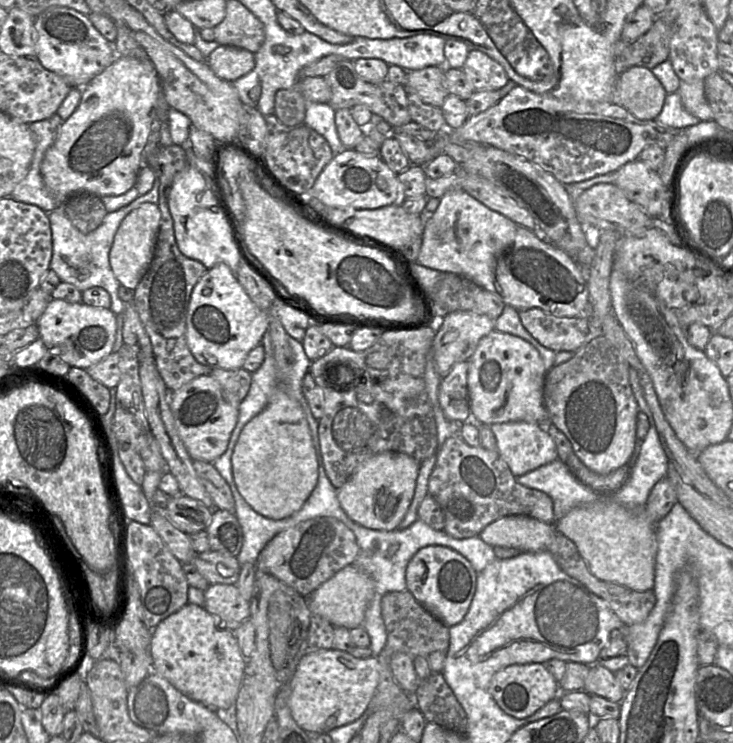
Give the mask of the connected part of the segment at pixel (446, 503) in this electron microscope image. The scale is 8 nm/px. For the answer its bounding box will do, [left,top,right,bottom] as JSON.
[428,435,554,539]

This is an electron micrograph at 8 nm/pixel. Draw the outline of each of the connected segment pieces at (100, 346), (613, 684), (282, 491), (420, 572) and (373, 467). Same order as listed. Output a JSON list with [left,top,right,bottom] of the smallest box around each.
[[36,298,117,369],[583,663,626,703],[232,389,318,520],[406,545,476,627],[337,451,420,531]]

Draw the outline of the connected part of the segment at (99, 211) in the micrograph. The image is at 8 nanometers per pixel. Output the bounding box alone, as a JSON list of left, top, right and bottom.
[62,194,107,234]

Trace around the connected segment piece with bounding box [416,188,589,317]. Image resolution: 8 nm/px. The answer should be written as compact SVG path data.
M462 188L446 192L438 209L426 221L418 264L469 279L499 295L505 305L517 311L539 308L557 317L577 317L589 310L589 294L583 273L575 261L538 232L516 224L473 198Z

